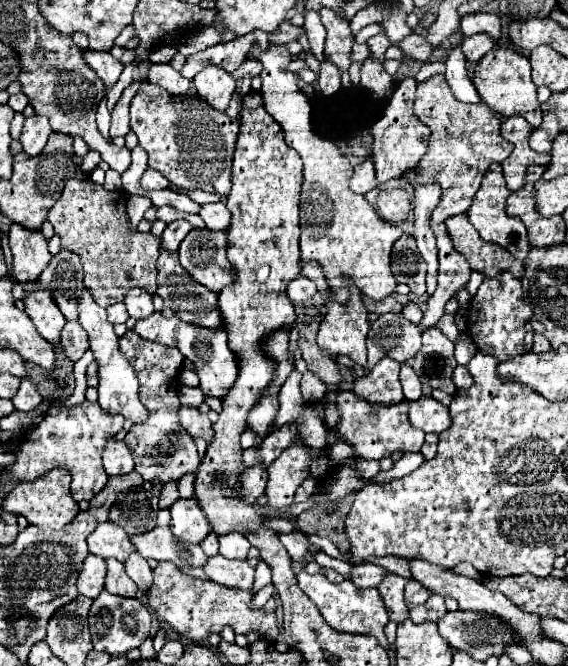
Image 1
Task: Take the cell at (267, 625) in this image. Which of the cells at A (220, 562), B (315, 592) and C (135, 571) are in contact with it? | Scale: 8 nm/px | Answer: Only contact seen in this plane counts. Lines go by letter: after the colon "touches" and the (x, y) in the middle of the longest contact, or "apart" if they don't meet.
A: touches (227, 586)
B: apart
C: touches (152, 581)

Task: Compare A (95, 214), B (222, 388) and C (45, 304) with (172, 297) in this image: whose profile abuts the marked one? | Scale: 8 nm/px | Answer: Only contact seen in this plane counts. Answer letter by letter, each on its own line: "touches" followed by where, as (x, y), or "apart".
A: touches (156, 270)
B: touches (196, 324)
C: apart

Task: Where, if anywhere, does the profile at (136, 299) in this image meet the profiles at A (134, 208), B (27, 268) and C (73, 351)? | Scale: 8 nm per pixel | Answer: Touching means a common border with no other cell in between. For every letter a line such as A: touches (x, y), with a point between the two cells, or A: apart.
A: apart
B: apart
C: apart

